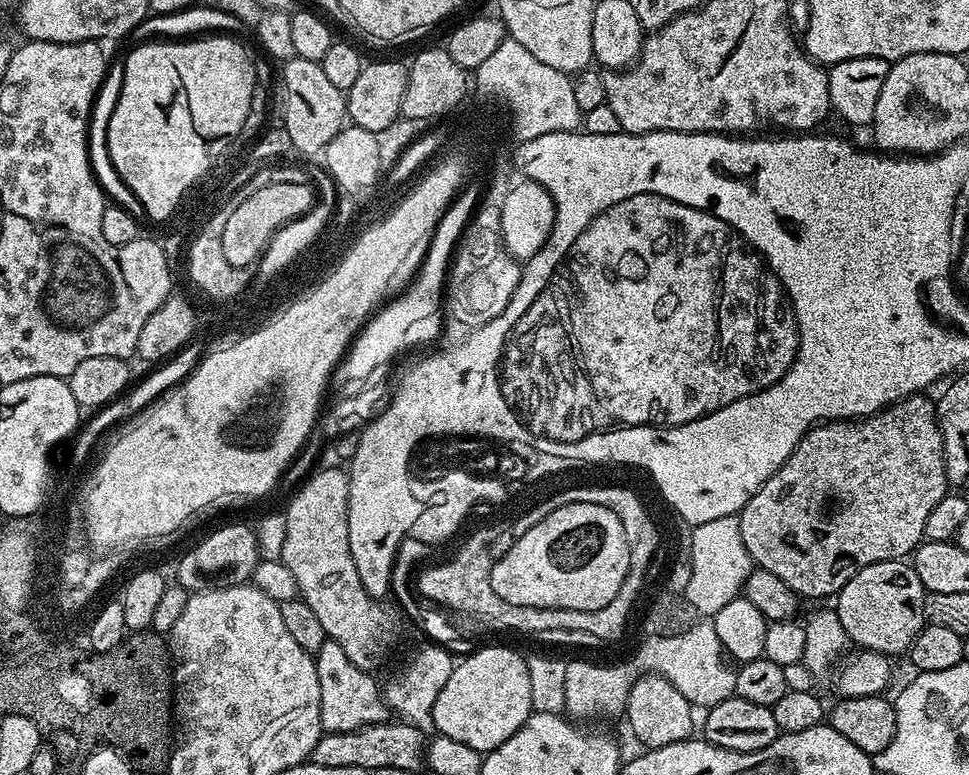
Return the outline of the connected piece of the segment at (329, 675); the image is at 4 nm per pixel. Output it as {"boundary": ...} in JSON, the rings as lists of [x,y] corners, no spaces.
{"boundary":[[[325,639],[324,645],[314,653],[314,659],[318,670],[318,686],[322,690],[320,727],[324,732],[349,732],[371,724],[383,724],[389,719],[390,709],[385,704],[381,685],[378,682],[376,685],[377,677],[373,673],[364,672],[358,666],[354,666],[350,658],[346,658],[346,653],[342,650],[342,646],[338,646],[338,642]]]}

